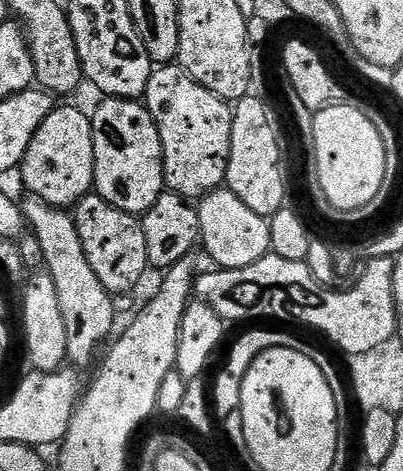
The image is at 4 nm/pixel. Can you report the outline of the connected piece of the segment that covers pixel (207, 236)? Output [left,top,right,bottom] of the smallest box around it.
[197,186,273,268]

